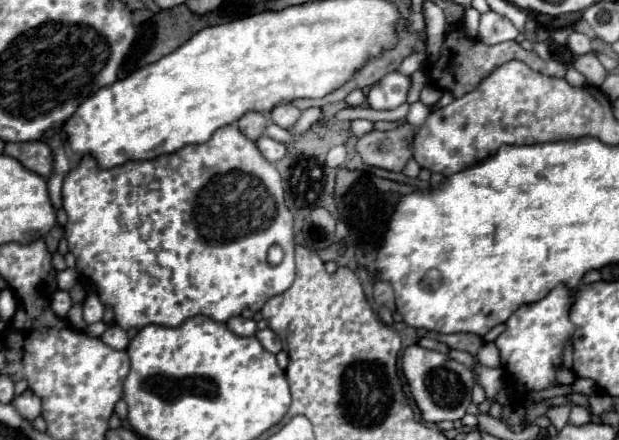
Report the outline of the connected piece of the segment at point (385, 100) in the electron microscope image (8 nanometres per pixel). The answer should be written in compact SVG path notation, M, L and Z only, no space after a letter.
M393 71L371 87L371 91L367 95L367 101L377 111L397 109L401 103L405 103L409 85L411 85L409 77Z

